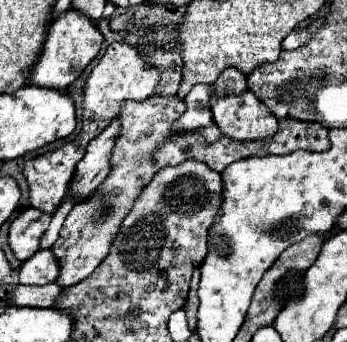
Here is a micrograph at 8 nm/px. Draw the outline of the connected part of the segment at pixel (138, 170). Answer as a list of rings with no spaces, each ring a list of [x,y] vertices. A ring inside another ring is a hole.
[[[151,97],[145,101],[125,103],[121,107],[117,115],[117,119],[121,121],[121,131],[113,147],[113,171],[109,171],[105,183],[101,183],[101,187],[93,191],[89,199],[73,207],[73,211],[67,215],[61,227],[59,239],[53,245],[53,253],[61,265],[61,275],[57,279],[61,287],[71,287],[83,281],[105,259],[127,211],[133,207],[133,201],[137,199],[141,189],[149,183],[149,179],[155,175],[155,171],[159,171],[161,167],[179,165],[185,159],[197,159],[197,161],[205,161],[215,171],[223,171],[233,161],[239,161],[245,157],[285,155],[297,149],[327,151],[331,145],[327,137],[329,129],[321,127],[321,123],[291,121],[291,119],[281,123],[279,131],[271,137],[271,141],[235,141],[229,137],[221,137],[213,145],[207,145],[201,139],[201,135],[179,135],[169,143],[161,145],[163,141],[167,141],[173,121],[183,111],[185,111],[185,103],[177,97]]]

